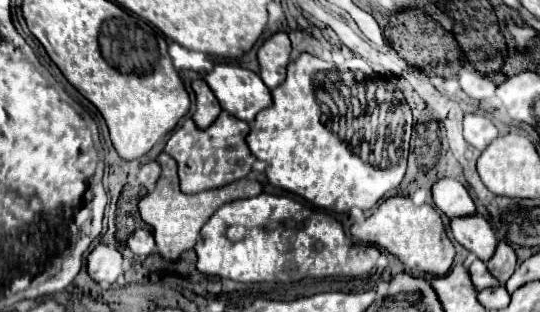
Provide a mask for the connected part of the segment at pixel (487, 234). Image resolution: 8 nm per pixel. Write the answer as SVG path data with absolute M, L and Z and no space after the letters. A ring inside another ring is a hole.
M464 215L464 217L454 217L452 223L452 235L454 239L464 245L468 251L472 251L478 259L488 261L496 249L496 235L482 215Z

